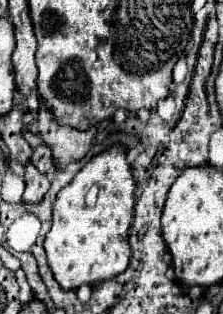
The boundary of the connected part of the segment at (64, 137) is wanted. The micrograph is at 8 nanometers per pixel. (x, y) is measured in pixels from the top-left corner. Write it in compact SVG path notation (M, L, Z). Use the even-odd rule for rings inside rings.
M39 107L37 115L37 133L45 141L45 145L53 153L53 161L57 167L67 167L73 161L79 161L87 155L91 149L91 141L95 135L95 127L87 131L77 131L77 129L67 129L63 125L57 125L51 119L51 113Z

